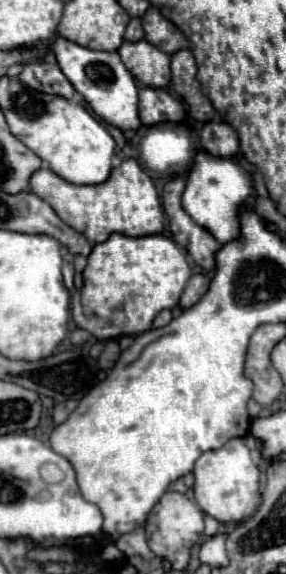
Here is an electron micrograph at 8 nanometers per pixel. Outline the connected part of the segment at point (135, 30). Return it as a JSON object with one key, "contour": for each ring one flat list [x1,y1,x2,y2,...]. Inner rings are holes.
{"contour":[[130,19,130,23,128,23,128,27,126,27,126,35,124,35,124,39,126,41,140,41,144,37,144,29,142,29,142,25,140,25,140,19]]}

